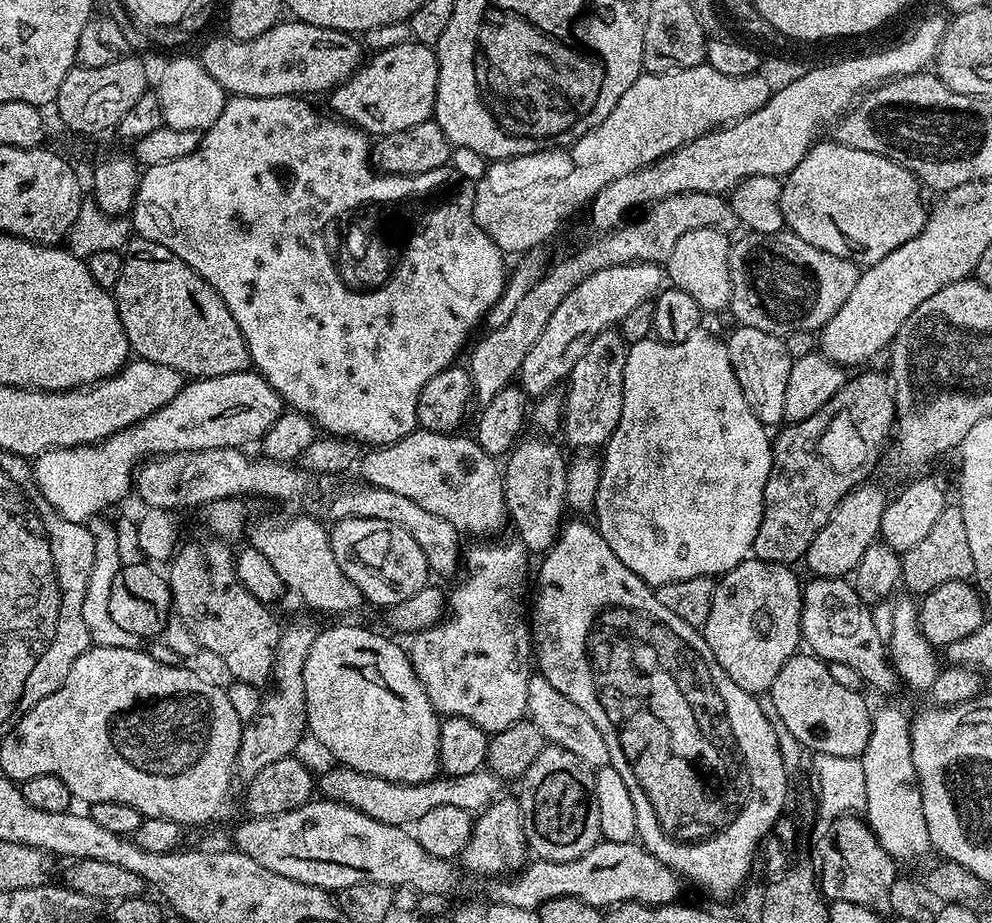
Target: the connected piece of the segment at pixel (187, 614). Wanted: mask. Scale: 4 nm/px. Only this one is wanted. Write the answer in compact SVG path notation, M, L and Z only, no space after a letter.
M208 534L201 540L185 539L177 547L175 556L170 561L166 579L168 588L172 591L172 607L175 615L180 615L180 620L192 631L192 636L204 648L209 648L218 659L224 663L226 671L232 675L233 681L241 680L247 684L264 686L269 683L272 674L272 658L274 649L280 641L282 624L272 617L273 609L263 604L238 578L236 573L236 558L231 548L225 541Z

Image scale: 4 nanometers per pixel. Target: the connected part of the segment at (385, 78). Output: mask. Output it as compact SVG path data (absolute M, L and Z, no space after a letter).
M407 43L392 44L377 56L369 55L349 80L332 89L327 100L333 109L329 109L339 119L376 138L433 119L438 90L436 53L429 45Z

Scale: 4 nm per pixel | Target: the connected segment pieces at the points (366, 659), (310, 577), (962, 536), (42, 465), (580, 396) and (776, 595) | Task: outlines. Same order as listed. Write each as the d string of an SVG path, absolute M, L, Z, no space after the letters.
M336 624L333 628L317 631L314 646L310 648L310 654L306 654L306 662L302 670L302 682L304 683L304 715L306 728L312 731L312 736L333 756L337 765L345 768L353 768L362 774L370 774L378 778L386 778L390 782L399 784L425 784L427 780L437 775L440 766L440 721L436 708L430 702L428 692L422 686L422 682L414 674L412 661L408 653L402 647L399 648L392 640L387 640L380 632L371 632L368 628L359 628L356 624Z
M296 516L293 520L272 520L261 528L255 528L250 532L251 547L266 554L270 566L278 570L289 593L297 592L310 607L320 612L356 612L365 607L364 595L350 578L346 578L342 566L338 566L338 558L334 558L327 527L323 528L308 516Z
M946 506L942 510L942 514L938 514L938 522L934 522L934 527L926 533L926 538L922 538L922 542L918 542L918 546L910 546L910 550L903 553L900 562L900 578L903 587L906 586L910 591L917 592L917 597L920 598L930 590L938 590L938 586L943 586L946 582L971 581L975 575L974 557L970 555L970 545L966 539L966 526L959 506Z
M255 370L206 376L185 383L183 391L177 394L166 406L150 414L139 424L131 424L115 432L107 440L98 444L80 444L76 448L52 448L49 452L35 457L34 475L36 485L44 496L44 504L54 506L62 518L75 524L83 524L99 517L108 503L116 504L127 492L134 488L134 473L138 462L158 456L169 456L172 452L193 452L194 450L214 450L215 448L247 449L247 444L263 441L274 422L280 419L282 399L264 377Z
M609 330L598 334L582 358L574 362L574 370L566 381L566 395L562 409L562 436L576 450L600 450L614 434L622 418L622 398L624 397L624 371L628 344L619 331Z
M749 558L716 580L714 602L710 602L710 618L706 618L702 629L704 641L710 646L714 658L718 658L718 666L730 674L730 682L734 682L734 686L742 686L742 690L747 692L767 693L774 678L778 678L778 670L782 670L782 666L786 666L788 659L797 655L801 647L800 615L804 589L802 580L792 571L786 564Z

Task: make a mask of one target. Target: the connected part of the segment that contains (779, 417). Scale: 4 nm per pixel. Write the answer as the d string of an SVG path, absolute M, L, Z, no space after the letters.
M743 326L733 327L733 332L726 336L728 353L730 354L730 366L734 366L734 374L738 378L738 386L742 386L742 394L758 422L765 426L780 426L785 423L786 414L786 381L790 378L793 359L787 353L783 339L766 330L754 330Z

